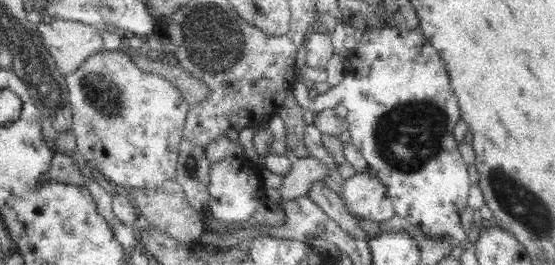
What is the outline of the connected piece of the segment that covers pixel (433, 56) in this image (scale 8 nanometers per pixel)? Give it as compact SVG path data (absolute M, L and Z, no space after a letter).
M386 27L383 29L374 29L371 32L363 34L361 40L358 42L358 46L348 53L348 56L344 60L343 75L345 78L338 84L329 88L326 93L319 94L315 100L299 100L299 104L305 108L305 110L326 110L327 108L335 108L335 106L345 107L348 110L346 120L351 124L349 129L351 142L363 153L365 160L369 162L371 171L377 175L379 180L384 185L387 185L392 200L394 201L394 207L396 208L396 214L398 220L406 219L415 227L419 228L423 234L432 239L440 238L443 234L451 235L455 240L461 241L462 243L469 244L467 239L467 233L461 226L461 216L463 212L469 208L469 190L471 190L471 182L469 178L469 172L467 172L467 162L461 157L459 152L457 140L453 138L453 130L457 126L457 122L461 120L461 110L459 110L459 100L451 88L451 80L449 80L449 71L442 54L437 48L427 40L420 30L398 30L393 27Z

